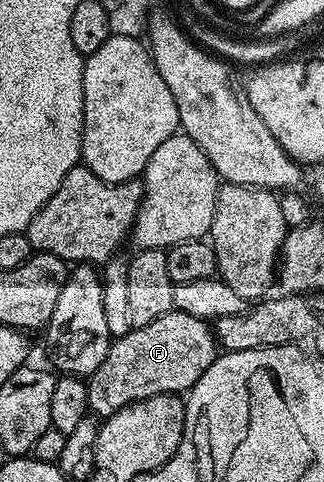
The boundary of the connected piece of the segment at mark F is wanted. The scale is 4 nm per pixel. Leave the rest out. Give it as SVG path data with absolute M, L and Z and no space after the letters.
M172 311L145 323L140 329L130 329L124 337L114 338L97 371L87 382L88 410L98 418L112 417L134 401L149 399L162 393L186 394L215 362L217 342L215 330L208 322L188 313Z

